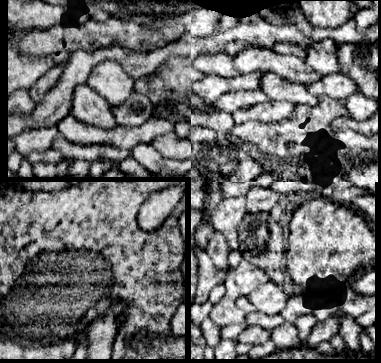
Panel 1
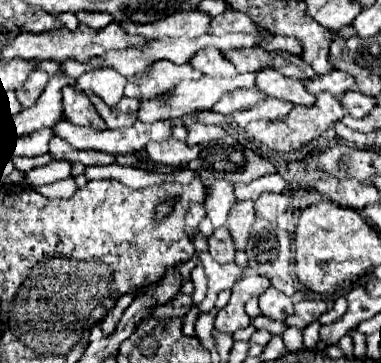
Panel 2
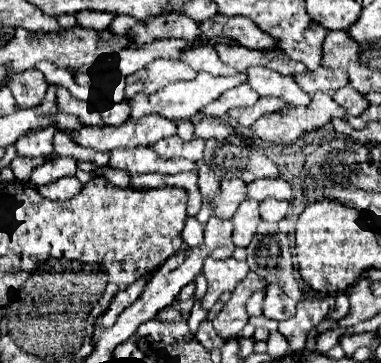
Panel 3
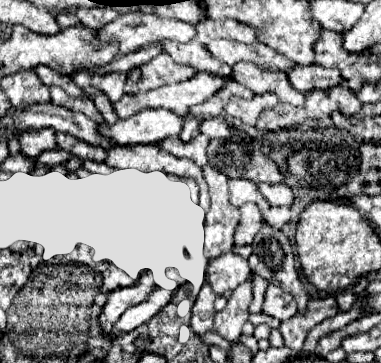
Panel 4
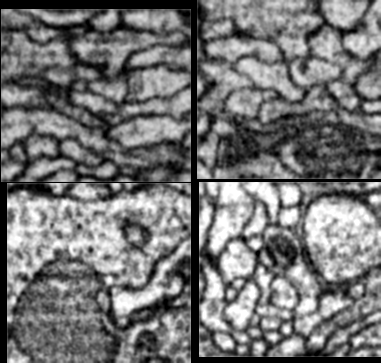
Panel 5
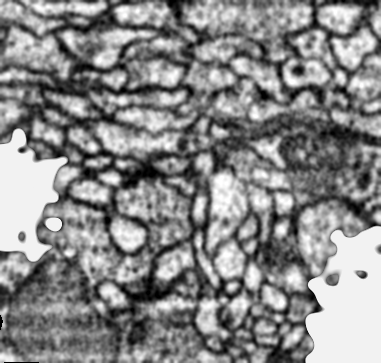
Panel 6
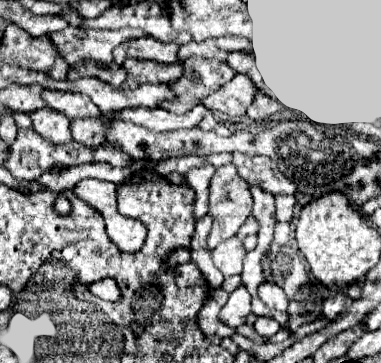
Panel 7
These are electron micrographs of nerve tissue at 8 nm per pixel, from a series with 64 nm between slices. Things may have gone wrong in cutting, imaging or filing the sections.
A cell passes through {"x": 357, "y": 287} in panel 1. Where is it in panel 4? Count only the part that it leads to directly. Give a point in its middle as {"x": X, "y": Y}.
{"x": 380, "y": 294}

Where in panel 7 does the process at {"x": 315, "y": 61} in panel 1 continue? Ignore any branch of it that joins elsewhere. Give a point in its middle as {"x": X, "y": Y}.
{"x": 200, "y": 6}

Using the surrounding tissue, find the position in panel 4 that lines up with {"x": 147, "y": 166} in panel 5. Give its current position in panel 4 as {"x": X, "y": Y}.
{"x": 147, "y": 157}

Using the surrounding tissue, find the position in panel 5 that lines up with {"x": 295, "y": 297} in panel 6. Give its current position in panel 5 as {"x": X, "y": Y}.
{"x": 303, "y": 291}

